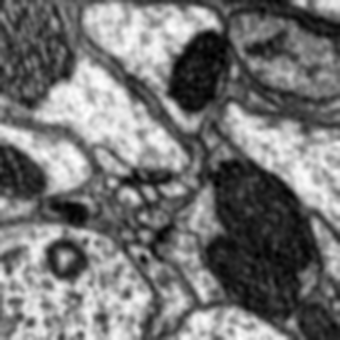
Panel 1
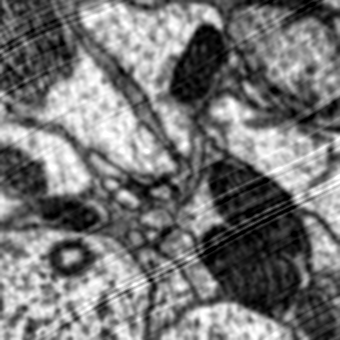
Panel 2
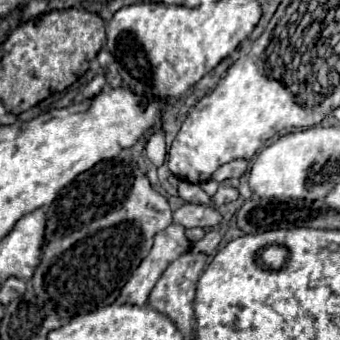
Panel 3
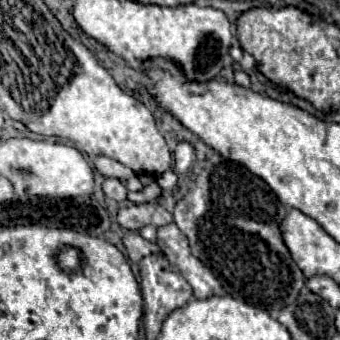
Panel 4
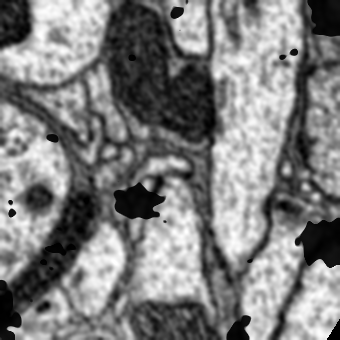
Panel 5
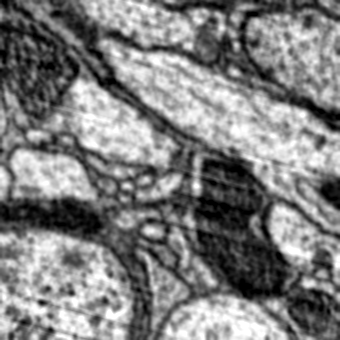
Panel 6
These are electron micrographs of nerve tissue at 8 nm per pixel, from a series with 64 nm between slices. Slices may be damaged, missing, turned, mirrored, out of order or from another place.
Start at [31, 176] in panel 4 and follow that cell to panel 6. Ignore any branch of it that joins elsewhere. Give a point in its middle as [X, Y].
[48, 176]

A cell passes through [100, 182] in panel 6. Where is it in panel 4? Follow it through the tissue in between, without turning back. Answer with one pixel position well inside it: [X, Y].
[114, 189]

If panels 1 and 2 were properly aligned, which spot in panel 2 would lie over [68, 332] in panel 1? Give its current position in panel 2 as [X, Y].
[70, 328]

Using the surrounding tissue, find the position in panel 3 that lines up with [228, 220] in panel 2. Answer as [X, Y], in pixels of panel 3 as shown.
[112, 217]

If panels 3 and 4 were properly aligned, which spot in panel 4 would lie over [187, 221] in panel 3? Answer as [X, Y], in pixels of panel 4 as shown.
[157, 222]

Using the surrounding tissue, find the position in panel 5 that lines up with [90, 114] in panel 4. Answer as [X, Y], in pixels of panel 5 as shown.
[168, 268]

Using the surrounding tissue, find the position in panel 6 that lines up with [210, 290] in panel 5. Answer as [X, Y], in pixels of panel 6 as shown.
[96, 67]

